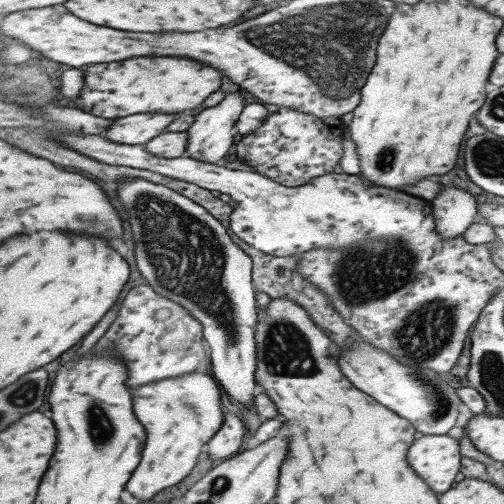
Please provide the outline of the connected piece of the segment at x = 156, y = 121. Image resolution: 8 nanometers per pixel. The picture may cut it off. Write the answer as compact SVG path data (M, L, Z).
M135 114L135 116L125 116L125 118L117 118L113 120L113 124L105 130L105 136L109 142L115 144L127 144L127 146L143 146L147 142L151 142L151 138L163 134L163 130L175 120L175 116L167 116L167 114Z

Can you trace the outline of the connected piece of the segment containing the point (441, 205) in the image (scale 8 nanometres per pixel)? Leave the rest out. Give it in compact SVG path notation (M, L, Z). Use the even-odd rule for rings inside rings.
M445 188L431 202L437 238L449 242L455 238L463 238L465 230L477 220L479 212L475 208L473 196L457 188Z

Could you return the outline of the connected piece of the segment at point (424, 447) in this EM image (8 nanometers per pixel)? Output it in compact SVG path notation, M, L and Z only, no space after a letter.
M425 434L407 448L407 464L437 496L451 490L455 474L461 472L461 458L459 442L451 436Z

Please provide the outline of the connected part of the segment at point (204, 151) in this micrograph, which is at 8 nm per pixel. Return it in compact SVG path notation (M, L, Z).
M233 92L227 94L217 106L205 108L195 116L195 122L187 128L187 146L185 146L185 156L193 158L197 162L205 164L217 164L225 156L229 156L229 150L233 148L233 136L235 136L235 122L241 114L243 108L243 92Z

